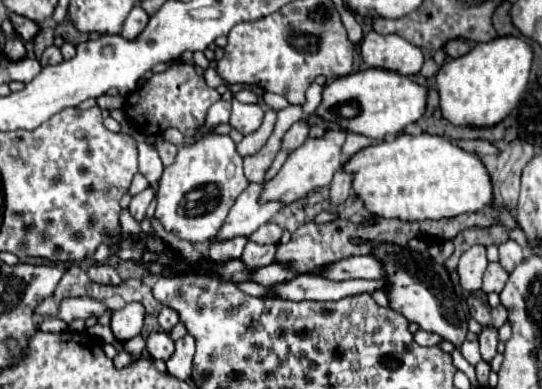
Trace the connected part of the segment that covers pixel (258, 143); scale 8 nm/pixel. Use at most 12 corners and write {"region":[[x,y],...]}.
{"region":[[266,110],[262,126],[236,146],[242,158],[256,154],[270,138],[276,112]]}

